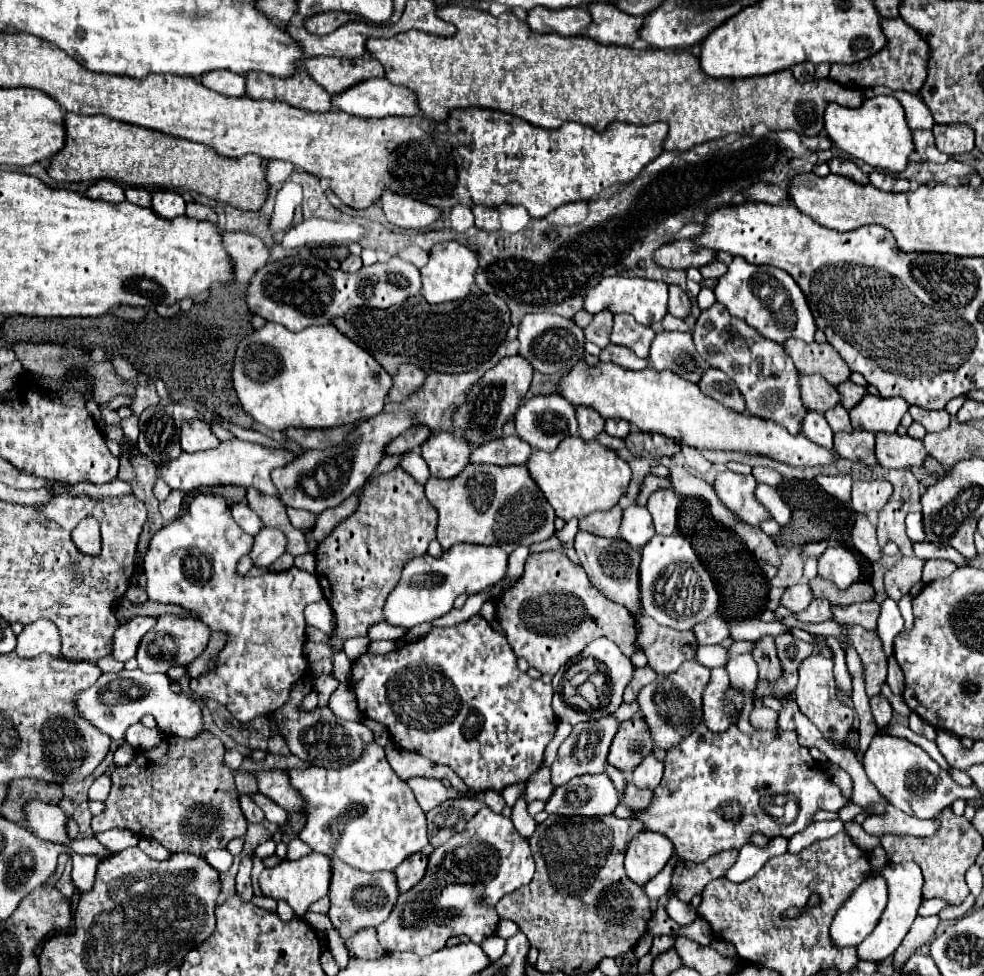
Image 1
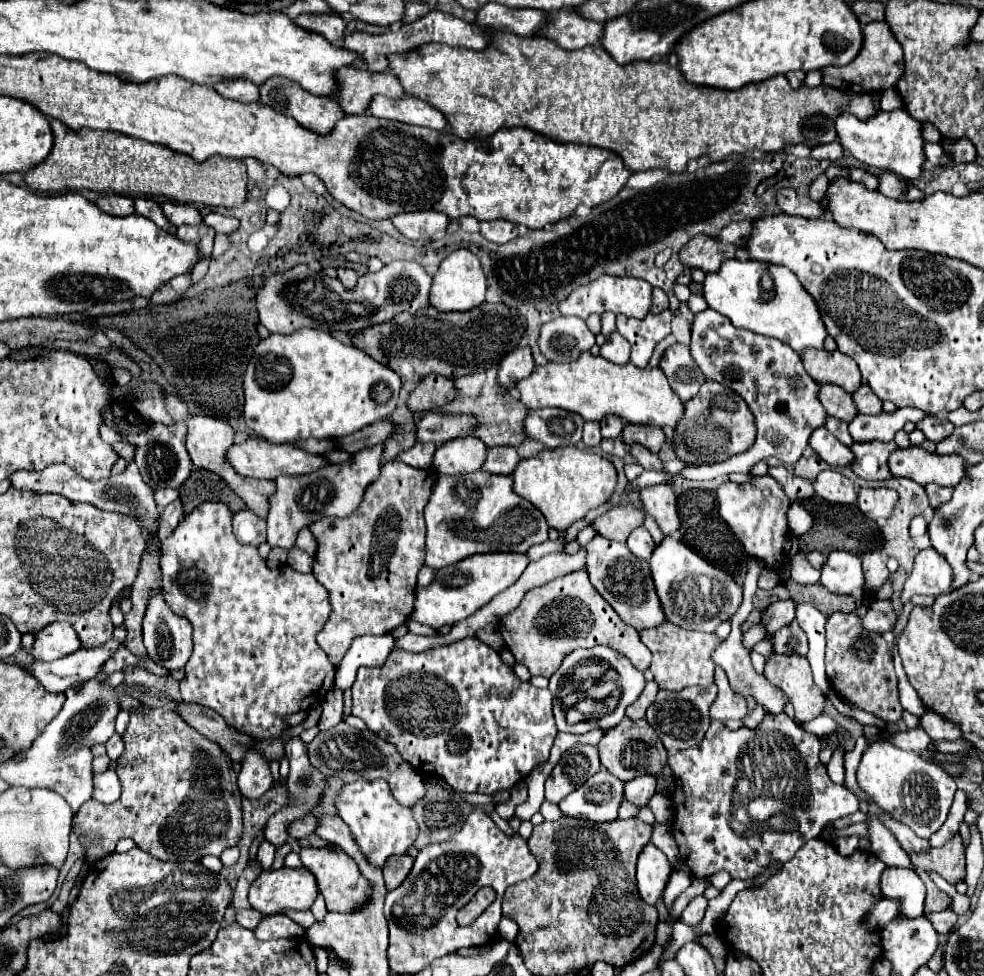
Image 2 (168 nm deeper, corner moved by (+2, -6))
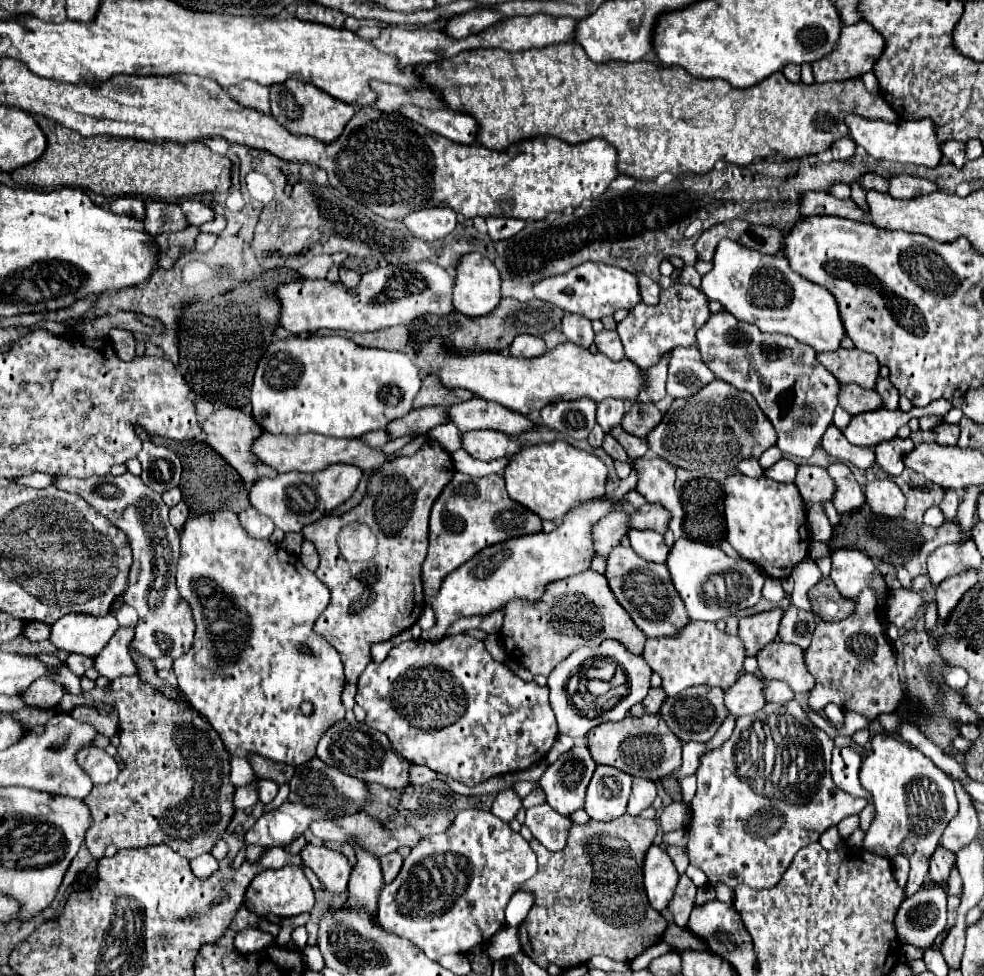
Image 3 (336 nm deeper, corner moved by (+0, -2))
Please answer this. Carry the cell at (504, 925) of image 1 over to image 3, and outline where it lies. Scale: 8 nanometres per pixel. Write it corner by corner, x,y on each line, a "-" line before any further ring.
516,891
506,905
506,923
510,927
518,927
526,919
532,905
534,905
534,895
530,891

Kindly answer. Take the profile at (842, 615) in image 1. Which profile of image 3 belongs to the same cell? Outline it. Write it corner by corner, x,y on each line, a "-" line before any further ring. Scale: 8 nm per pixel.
898,589
890,591
888,605
886,605
886,617
896,627
902,627
906,621
914,619
924,609
924,599
920,593
910,589

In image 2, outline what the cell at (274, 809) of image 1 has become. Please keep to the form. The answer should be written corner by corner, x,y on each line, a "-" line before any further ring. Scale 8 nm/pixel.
304,815
304,817
288,823
288,835
294,839
302,839
302,837
314,833
314,827
316,827
316,817

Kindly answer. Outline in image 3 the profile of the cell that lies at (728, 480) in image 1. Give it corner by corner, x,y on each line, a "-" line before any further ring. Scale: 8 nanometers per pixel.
742,473
730,475
724,481
724,519
726,519
726,541
748,561
760,565
768,577
786,579
792,569
808,555
810,535
806,529
806,511
802,497
794,483
778,483
772,479
752,479

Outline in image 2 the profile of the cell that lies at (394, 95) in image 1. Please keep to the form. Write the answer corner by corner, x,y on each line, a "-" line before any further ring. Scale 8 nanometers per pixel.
376,95
376,97
372,97
366,113
380,117
380,119
392,119
392,121
430,127
436,131
442,131
444,125
448,125
440,111
436,111
432,105
428,105
422,99
416,99
412,95
404,95
400,99

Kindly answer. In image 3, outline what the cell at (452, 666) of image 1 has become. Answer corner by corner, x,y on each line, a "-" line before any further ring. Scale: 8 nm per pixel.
450,635
450,637
444,637
442,641
436,641
436,643
414,639
414,641
404,641
404,643
396,645
390,651
390,655
386,657
386,661
382,661
382,663
372,661
364,669
364,673
358,679
356,703
366,711
366,721
364,723
370,725
376,731
388,735
390,743
394,745
394,749
402,757
406,757
414,765
426,765
432,771
450,775
454,781
460,781
460,783
464,783
468,787
474,787
478,783
484,783
490,777
506,775
506,773
518,773
518,771
524,771
524,769
540,763
546,757
546,753
550,751
550,747
552,747
552,743
554,743
554,739
558,735
556,717
554,717
554,711
552,711
550,701
548,701
548,687
540,687
534,681
530,681
530,683
528,681
522,681
504,663
492,659
492,655
486,651
486,647
484,647
484,643
480,639
474,639
474,637
468,637
468,635

